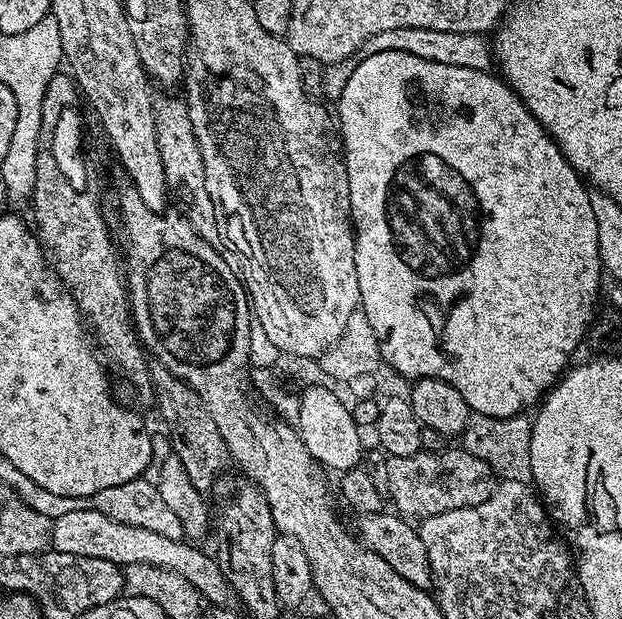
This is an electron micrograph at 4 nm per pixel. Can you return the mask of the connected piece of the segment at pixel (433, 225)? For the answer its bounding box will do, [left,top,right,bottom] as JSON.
[336,49,603,417]

